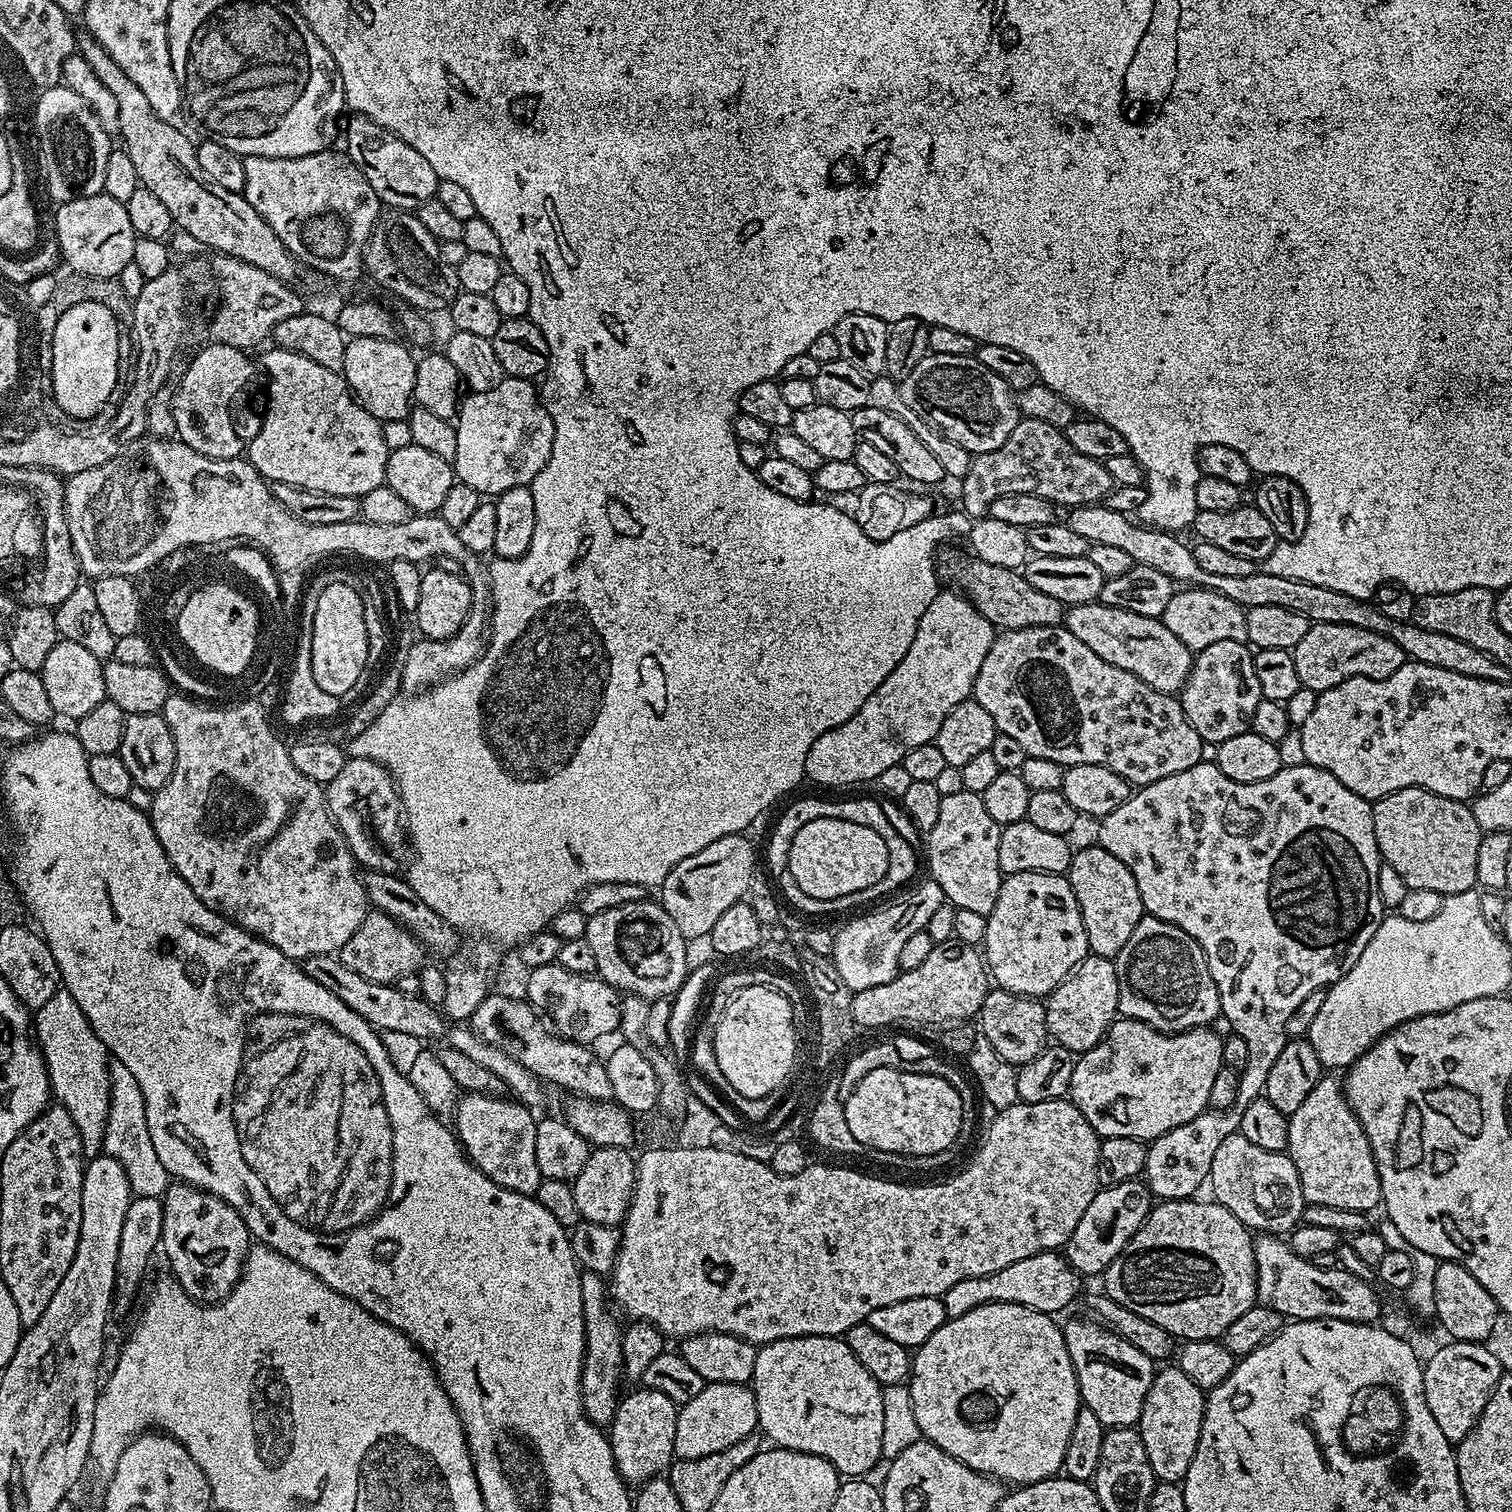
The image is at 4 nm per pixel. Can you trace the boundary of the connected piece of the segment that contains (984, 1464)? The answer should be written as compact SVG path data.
M980 1304L970 1314L962 1314L962 1318L945 1320L926 1342L922 1342L920 1348L915 1349L912 1356L912 1370L906 1381L913 1400L914 1418L920 1427L923 1439L928 1440L934 1446L946 1450L958 1462L973 1468L975 1472L981 1472L984 1476L993 1477L1001 1482L1013 1480L1013 1485L1023 1486L1033 1484L1039 1480L1049 1480L1057 1475L1064 1467L1066 1458L1066 1446L1070 1446L1070 1434L1074 1430L1074 1418L1078 1418L1078 1410L1082 1406L1080 1387L1074 1366L1070 1362L1070 1350L1066 1350L1064 1341L1064 1329L1058 1323L1055 1324L1053 1317L1046 1312L1039 1312L1026 1306L1017 1304Z

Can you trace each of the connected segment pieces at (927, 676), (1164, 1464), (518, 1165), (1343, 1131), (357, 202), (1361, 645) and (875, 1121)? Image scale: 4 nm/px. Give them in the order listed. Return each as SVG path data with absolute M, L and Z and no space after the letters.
M937 591L934 602L926 606L926 614L922 614L922 622L918 622L918 634L914 642L910 642L910 650L906 650L906 658L894 666L890 678L862 702L858 714L854 714L842 726L834 726L834 730L826 730L814 746L810 746L810 754L806 754L804 775L810 781L821 784L824 788L844 788L847 784L864 784L874 782L882 770L895 764L903 764L904 756L918 746L926 746L935 741L938 726L942 726L946 714L954 710L954 706L969 699L972 687L978 678L978 670L982 670L982 662L986 654L990 654L990 646L997 638L997 629L984 617L968 597L959 591Z
M1178 1366L1164 1368L1152 1377L1150 1394L1142 1406L1138 1431L1142 1446L1146 1446L1146 1458L1154 1470L1157 1481L1174 1484L1183 1481L1186 1470L1198 1450L1198 1434L1202 1434L1205 1389L1194 1386Z
M470 1092L459 1097L455 1116L454 1132L472 1165L482 1170L490 1182L506 1186L506 1190L535 1196L542 1177L538 1170L538 1158L534 1154L537 1117L533 1109L515 1098Z
M1321 1075L1320 1080L1314 1086L1314 1090L1310 1090L1310 1094L1306 1098L1306 1102L1302 1102L1302 1106L1298 1106L1298 1110L1294 1110L1294 1114L1288 1117L1288 1147L1286 1149L1288 1157L1294 1162L1294 1166L1298 1170L1298 1182L1302 1182L1302 1194L1304 1195L1305 1205L1317 1204L1318 1206L1334 1206L1337 1210L1354 1210L1355 1212L1363 1212L1372 1214L1375 1208L1381 1207L1380 1198L1380 1179L1378 1178L1378 1166L1374 1162L1374 1154L1370 1150L1370 1142L1366 1138L1366 1130L1362 1130L1362 1126L1358 1122L1358 1118L1354 1114L1354 1110L1348 1104L1348 1099L1344 1097L1344 1086L1339 1079L1335 1080L1335 1075Z
M325 150L298 158L243 157L246 186L242 193L250 206L254 206L254 210L262 214L270 230L274 230L274 234L282 238L286 250L295 260L333 281L352 280L356 275L361 275L364 247L367 246L372 227L382 211L379 198L356 163L343 151L336 151Z
M1312 624L1306 630L1302 642L1291 649L1294 667L1298 673L1300 687L1322 693L1338 686L1346 678L1365 676L1381 680L1390 678L1394 670L1401 668L1406 657L1398 642L1390 642L1374 630L1358 630L1358 626L1334 626L1333 624Z
M903 1067L895 1068L879 1068L878 1070L870 1070L860 1080L855 1081L854 1087L851 1089L850 1098L844 1103L844 1113L846 1114L846 1126L850 1130L850 1134L854 1134L854 1138L858 1138L858 1142L864 1144L865 1149L875 1150L877 1152L893 1152L899 1156L929 1156L930 1154L938 1154L942 1150L952 1148L959 1138L959 1127L962 1126L964 1105L962 1098L958 1094L958 1090L950 1082L946 1082L942 1078L934 1078L926 1074L918 1074L917 1072L909 1072Z

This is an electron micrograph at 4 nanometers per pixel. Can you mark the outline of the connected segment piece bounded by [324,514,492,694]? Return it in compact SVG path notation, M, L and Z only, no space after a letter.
M414 514L410 522L402 522L399 526L377 526L374 522L366 522L362 518L350 522L338 522L335 526L324 526L326 530L326 548L337 557L357 556L360 560L373 560L376 564L387 566L395 560L405 560L423 565L424 560L435 562L440 556L452 558L464 567L467 579L472 585L472 609L458 634L448 640L417 639L417 644L408 648L408 657L403 657L404 667L403 691L415 694L441 680L468 668L485 647L486 633L490 628L492 602L488 586L488 573L485 565L480 565L481 557L477 553L466 550L462 546L462 538L458 538L455 528L446 526L439 514Z

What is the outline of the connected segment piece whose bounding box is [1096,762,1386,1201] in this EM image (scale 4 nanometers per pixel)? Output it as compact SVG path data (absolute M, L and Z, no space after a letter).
M1305 762L1302 766L1290 766L1289 768L1281 767L1278 774L1274 774L1274 778L1266 778L1266 782L1250 782L1243 784L1242 782L1234 782L1234 778L1226 778L1226 774L1222 774L1222 770L1216 764L1199 763L1190 766L1190 770L1182 770L1179 774L1170 774L1170 778L1158 778L1158 782L1150 782L1143 786L1137 787L1135 791L1129 795L1126 802L1122 802L1122 806L1118 806L1118 810L1110 810L1110 814L1106 814L1099 821L1100 829L1097 830L1096 836L1099 847L1110 850L1110 854L1114 854L1114 858L1118 858L1122 862L1122 866L1126 866L1126 870L1130 870L1130 874L1134 874L1134 882L1138 882L1138 894L1142 898L1142 906L1145 913L1154 918L1162 918L1162 922L1170 922L1174 926L1178 926L1182 930L1186 930L1186 934L1190 934L1190 938L1194 938L1198 942L1198 946L1202 946L1202 950L1206 954L1206 962L1210 966L1210 974L1214 978L1214 986L1218 986L1218 998L1220 999L1220 1011L1223 1019L1228 1019L1228 1024L1233 1033L1242 1038L1242 1042L1246 1042L1246 1050L1248 1051L1248 1064L1239 1073L1240 1085L1238 1086L1238 1098L1234 1102L1234 1106L1223 1110L1206 1110L1202 1114L1198 1114L1198 1118L1190 1118L1190 1122L1186 1122L1182 1126L1178 1126L1174 1130L1170 1130L1166 1134L1162 1134L1156 1140L1148 1144L1148 1157L1146 1158L1146 1166L1144 1167L1142 1176L1146 1181L1149 1192L1153 1197L1165 1200L1186 1200L1197 1195L1196 1192L1200 1187L1205 1187L1206 1181L1210 1177L1210 1166L1214 1162L1214 1153L1218 1151L1218 1145L1222 1143L1222 1138L1226 1138L1230 1134L1240 1131L1240 1123L1242 1122L1242 1114L1246 1110L1246 1106L1250 1106L1250 1102L1261 1099L1266 1086L1266 1078L1270 1075L1270 1069L1274 1067L1274 1062L1278 1058L1278 1054L1282 1054L1282 1050L1287 1046L1290 1039L1288 1035L1288 1023L1290 1022L1290 1014L1294 1014L1294 1010L1298 1010L1298 1006L1302 1006L1302 1002L1306 1002L1306 998L1310 998L1310 994L1327 989L1334 982L1338 982L1350 970L1350 966L1354 966L1354 962L1358 962L1358 958L1362 958L1362 950L1366 950L1370 938L1374 938L1374 930L1378 930L1378 926L1384 920L1386 909L1382 898L1378 894L1378 870L1381 866L1380 851L1376 845L1374 838L1374 818L1372 817L1372 804L1364 800L1358 794L1354 794L1354 790L1346 790L1346 786L1342 786L1342 782L1338 782L1338 778L1334 778L1334 774L1330 774L1326 770L1322 770L1318 766Z

